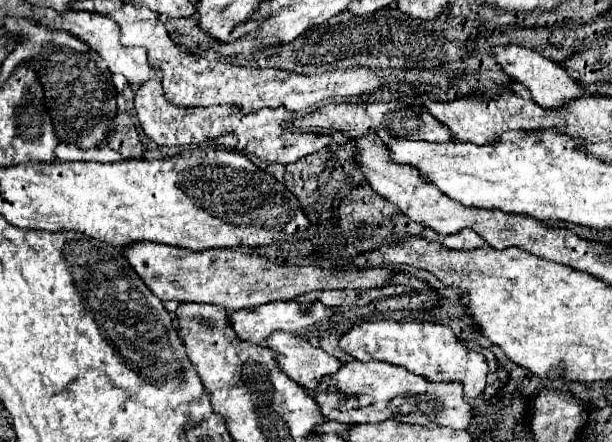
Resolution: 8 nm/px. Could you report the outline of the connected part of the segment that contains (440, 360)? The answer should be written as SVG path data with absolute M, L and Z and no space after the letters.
M365 322L351 328L339 342L341 350L349 352L355 360L381 360L407 368L413 374L421 374L431 382L463 382L463 394L477 398L485 388L485 376L489 372L487 362L481 354L465 348L451 328L433 322Z

